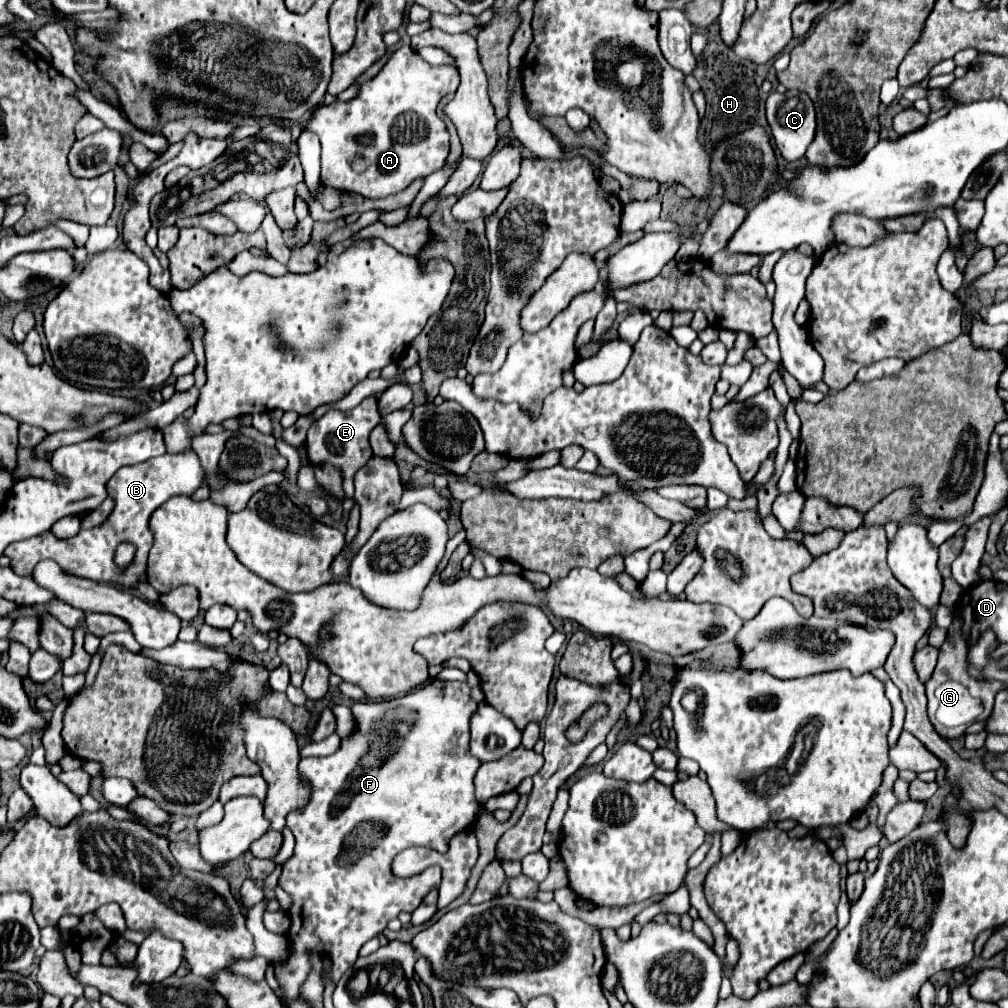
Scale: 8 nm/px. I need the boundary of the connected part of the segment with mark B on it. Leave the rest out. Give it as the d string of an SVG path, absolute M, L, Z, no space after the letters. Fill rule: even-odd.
M185 450L179 454L165 454L147 460L145 464L125 466L109 480L107 492L113 498L115 508L103 524L87 530L81 528L79 534L73 538L57 538L53 532L43 532L23 542L9 544L5 548L5 556L9 556L13 570L21 576L31 574L37 562L41 560L55 560L63 568L63 572L69 572L73 576L89 578L93 582L113 582L117 586L131 588L137 584L137 576L141 576L141 572L147 570L147 554L153 544L153 534L147 526L149 516L155 512L155 508L159 508L175 494L191 496L201 486L203 478L205 478L205 470L201 468L199 456L193 450ZM123 542L133 544L137 552L137 560L133 560L133 568L129 568L129 572L125 574L117 572L117 564L113 564L113 552L117 550L117 544Z

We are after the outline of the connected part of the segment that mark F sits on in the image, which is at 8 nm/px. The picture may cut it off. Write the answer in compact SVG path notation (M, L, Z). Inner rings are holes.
M435 680L431 684L425 684L413 692L409 692L403 698L393 698L393 700L385 700L385 702L355 702L351 706L355 718L359 720L359 730L351 736L351 738L343 738L341 748L331 754L331 756L323 756L323 758L301 758L299 762L299 770L301 770L301 780L309 780L309 788L311 788L311 798L309 802L299 808L297 812L291 812L287 816L287 826L291 828L291 832L295 834L297 846L295 846L295 854L283 864L283 872L279 876L279 886L289 892L291 896L291 908L289 908L289 918L291 918L291 926L287 930L287 938L289 938L289 946L287 946L287 958L283 960L275 960L273 968L275 968L275 978L281 984L283 992L285 992L285 1002L291 1004L293 1000L297 1000L297 996L301 996L301 984L305 982L305 976L309 976L309 968L311 968L311 960L309 954L317 952L327 956L329 960L329 968L323 970L323 980L325 982L333 982L337 984L337 980L343 976L343 972L347 968L351 968L351 964L357 960L361 946L375 938L379 932L383 932L387 928L387 922L397 918L399 912L407 910L413 912L423 896L433 890L439 888L441 884L441 868L439 866L431 866L421 874L415 874L411 878L397 878L391 872L391 862L393 858L403 852L409 846L427 846L433 848L437 852L447 852L449 848L449 840L453 834L457 834L459 830L465 830L469 826L473 826L475 822L475 812L479 808L479 802L473 796L473 776L479 768L479 760L475 756L469 754L469 718L477 708L477 702L471 700L471 688L465 682L443 682L443 680Z

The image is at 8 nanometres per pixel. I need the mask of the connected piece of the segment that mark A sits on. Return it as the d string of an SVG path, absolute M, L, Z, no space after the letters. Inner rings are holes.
M409 44L399 46L381 68L381 72L369 82L361 84L359 96L349 102L335 100L329 106L317 106L311 114L311 120L302 130L315 132L321 140L321 182L341 192L357 192L365 198L385 198L407 188L415 178L427 176L443 168L449 154L449 130L445 122L437 116L437 106L443 96L455 92L459 78L453 74L453 66L429 66L419 52ZM355 162L363 162L359 170L353 168Z

